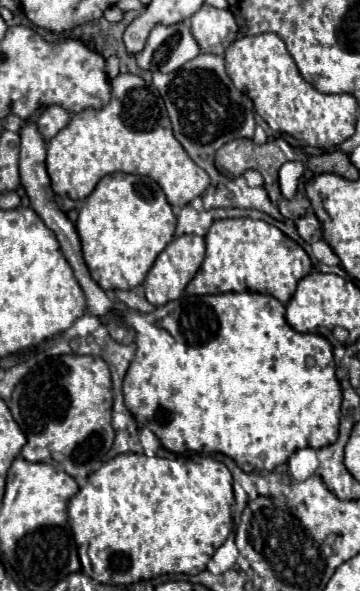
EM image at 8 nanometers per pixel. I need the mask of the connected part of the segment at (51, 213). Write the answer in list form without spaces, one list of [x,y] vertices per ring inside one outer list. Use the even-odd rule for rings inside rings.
[[[26,122],[20,130],[20,138],[22,138],[22,150],[20,150],[20,178],[22,178],[22,184],[28,192],[28,198],[32,202],[32,208],[36,210],[38,216],[42,216],[44,224],[48,224],[48,228],[54,230],[54,234],[58,236],[58,242],[60,242],[60,248],[68,260],[68,264],[72,266],[74,270],[74,276],[78,280],[78,284],[82,286],[82,292],[86,296],[86,310],[90,316],[96,316],[96,318],[104,318],[104,316],[116,316],[118,320],[122,320],[122,324],[126,324],[128,328],[134,328],[136,330],[136,354],[134,354],[134,360],[126,372],[126,378],[124,378],[124,404],[126,408],[132,412],[132,416],[136,418],[138,426],[146,426],[150,428],[158,440],[162,442],[162,446],[170,452],[176,452],[176,454],[182,454],[186,450],[196,450],[196,452],[222,452],[226,456],[230,456],[244,472],[254,472],[254,470],[274,470],[278,464],[284,464],[290,454],[294,450],[300,450],[300,448],[322,448],[322,446],[328,446],[332,444],[336,438],[338,438],[338,418],[340,418],[340,402],[342,402],[342,392],[340,392],[340,382],[336,380],[334,372],[336,372],[336,364],[334,364],[334,358],[332,358],[332,344],[320,336],[320,334],[302,334],[302,332],[296,332],[288,326],[288,322],[284,320],[284,304],[278,302],[274,296],[268,296],[268,294],[260,294],[260,292],[242,292],[242,294],[236,294],[236,292],[228,292],[228,294],[214,294],[214,296],[190,296],[190,302],[180,298],[178,302],[174,302],[174,316],[178,314],[178,320],[182,320],[182,336],[184,336],[184,342],[178,342],[176,338],[172,338],[170,332],[166,332],[164,328],[156,326],[154,324],[154,318],[162,318],[166,314],[170,314],[172,310],[168,306],[172,304],[166,304],[162,308],[158,308],[158,314],[156,310],[152,314],[132,314],[132,312],[122,312],[114,306],[114,302],[106,296],[106,292],[92,280],[86,264],[84,264],[84,258],[82,258],[82,248],[80,248],[80,236],[74,228],[74,224],[66,218],[64,212],[60,212],[54,204],[54,192],[50,188],[50,178],[46,174],[46,142],[42,138],[42,134],[38,132],[38,126],[34,122]]]

